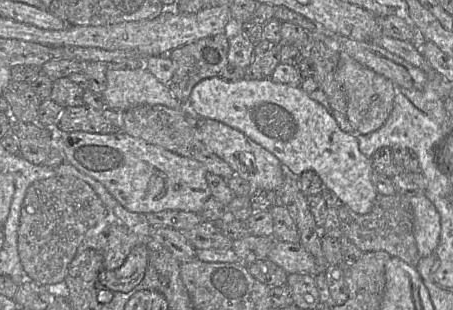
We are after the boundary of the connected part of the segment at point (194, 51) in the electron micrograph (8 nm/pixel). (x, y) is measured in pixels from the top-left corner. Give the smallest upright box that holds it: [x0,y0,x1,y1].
[165,32,230,104]

